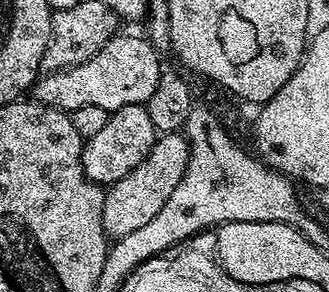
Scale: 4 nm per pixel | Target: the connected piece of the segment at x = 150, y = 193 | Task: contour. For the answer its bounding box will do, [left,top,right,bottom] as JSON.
[102,134,190,240]

